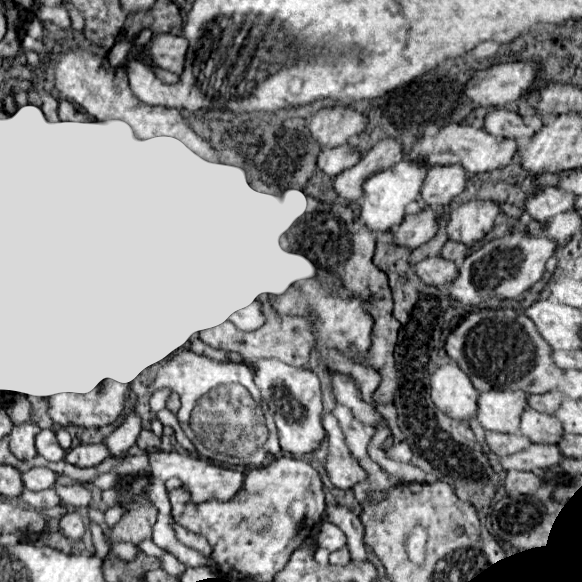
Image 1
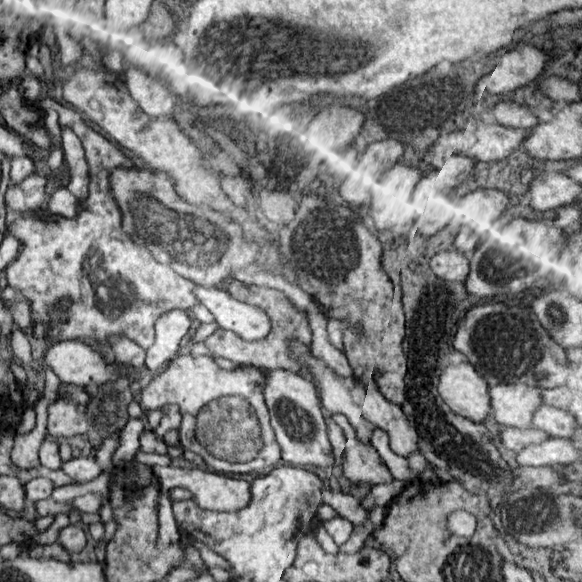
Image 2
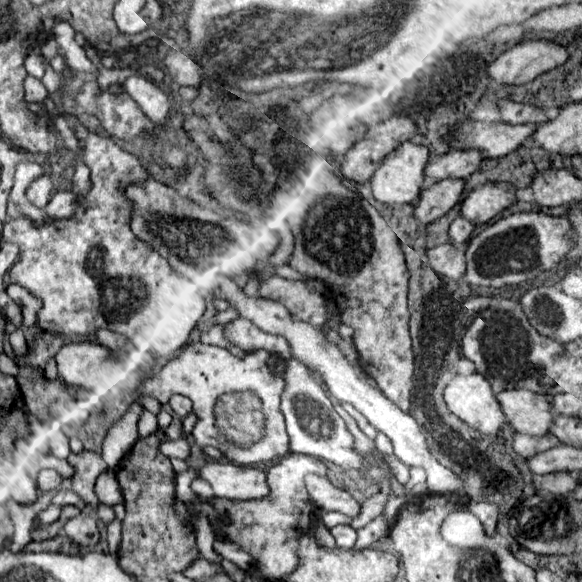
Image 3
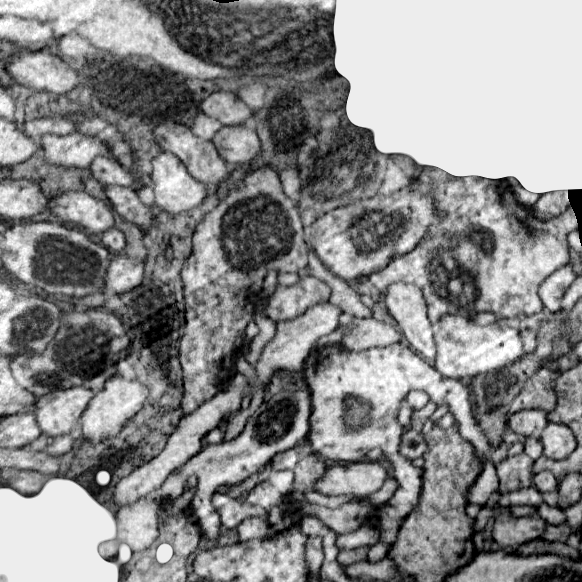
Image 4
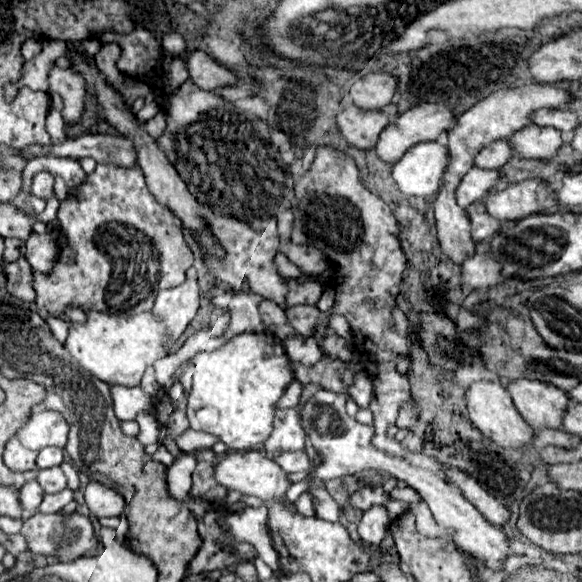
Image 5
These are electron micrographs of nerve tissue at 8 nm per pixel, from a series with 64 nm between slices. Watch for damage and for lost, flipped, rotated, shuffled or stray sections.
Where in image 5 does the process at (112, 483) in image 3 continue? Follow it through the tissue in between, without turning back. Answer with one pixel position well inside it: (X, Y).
(103, 502)

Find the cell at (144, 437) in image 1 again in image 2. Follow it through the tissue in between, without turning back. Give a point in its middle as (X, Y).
(149, 444)

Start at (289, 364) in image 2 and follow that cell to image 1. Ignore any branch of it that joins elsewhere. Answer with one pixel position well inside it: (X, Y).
(289, 339)

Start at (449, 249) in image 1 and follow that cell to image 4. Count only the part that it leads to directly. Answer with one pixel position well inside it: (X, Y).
(114, 239)

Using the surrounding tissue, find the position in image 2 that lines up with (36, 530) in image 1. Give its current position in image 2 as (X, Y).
(37, 540)

